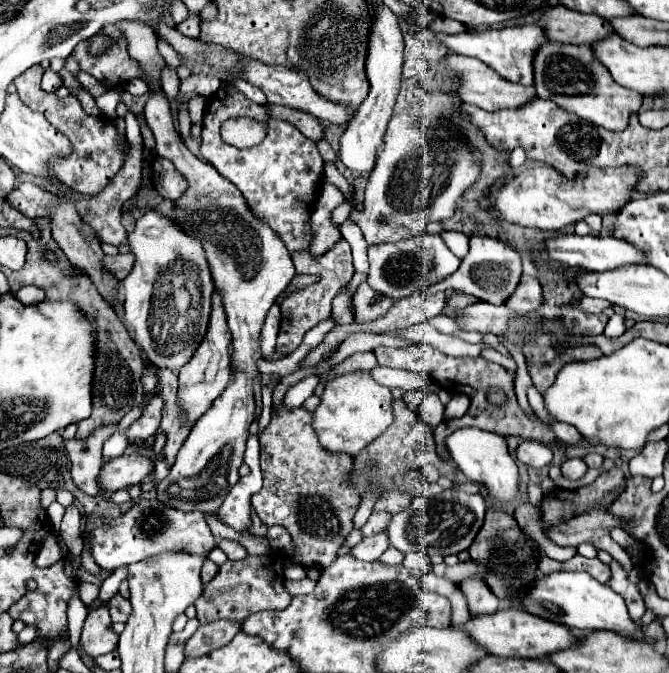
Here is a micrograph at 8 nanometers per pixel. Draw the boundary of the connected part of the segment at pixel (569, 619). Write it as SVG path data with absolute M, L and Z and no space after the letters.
M558 571L558 573L550 573L550 575L538 579L532 585L528 597L524 599L524 607L532 615L550 619L554 623L562 623L570 629L582 629L582 631L604 629L604 631L618 633L624 639L642 637L642 625L634 623L630 619L624 599L618 593L614 593L608 585L598 583L584 571L576 571L576 573Z

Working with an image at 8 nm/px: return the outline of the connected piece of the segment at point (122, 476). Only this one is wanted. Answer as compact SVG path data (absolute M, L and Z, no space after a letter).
M132 453L116 457L114 461L106 463L98 475L100 491L114 493L116 489L130 487L146 479L154 469L154 461L144 453Z

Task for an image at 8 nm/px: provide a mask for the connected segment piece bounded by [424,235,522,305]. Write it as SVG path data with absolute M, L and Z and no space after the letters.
M472 235L470 237L470 251L468 255L464 257L462 265L458 267L456 273L452 273L452 277L440 281L432 287L430 293L424 294L436 294L437 292L444 292L446 289L456 289L456 291L462 291L462 293L468 293L468 295L474 295L476 299L480 301L486 301L486 303L492 303L492 305L504 305L504 301L516 291L516 285L520 283L520 275L522 275L522 261L520 261L520 255L504 241L498 241L498 239L492 239L492 237L480 237L480 235Z

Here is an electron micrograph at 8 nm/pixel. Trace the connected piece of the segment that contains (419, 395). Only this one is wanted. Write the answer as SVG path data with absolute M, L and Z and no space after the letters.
M408 391L408 393L404 393L404 401L406 401L408 409L418 411L418 407L420 407L424 395L426 395L426 391Z

